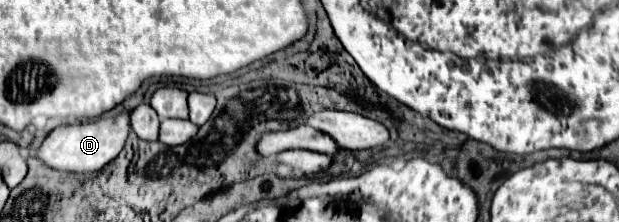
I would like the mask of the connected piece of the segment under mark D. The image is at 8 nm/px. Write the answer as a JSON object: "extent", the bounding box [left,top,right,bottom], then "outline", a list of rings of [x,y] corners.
{"extent":[35,111,131,173],"outline":[[[129,111],[117,117],[99,117],[97,121],[91,121],[91,123],[61,125],[47,135],[47,139],[35,151],[35,155],[53,169],[77,171],[77,173],[99,171],[101,167],[105,167],[109,161],[113,161],[121,153],[129,131],[131,131]]]}

